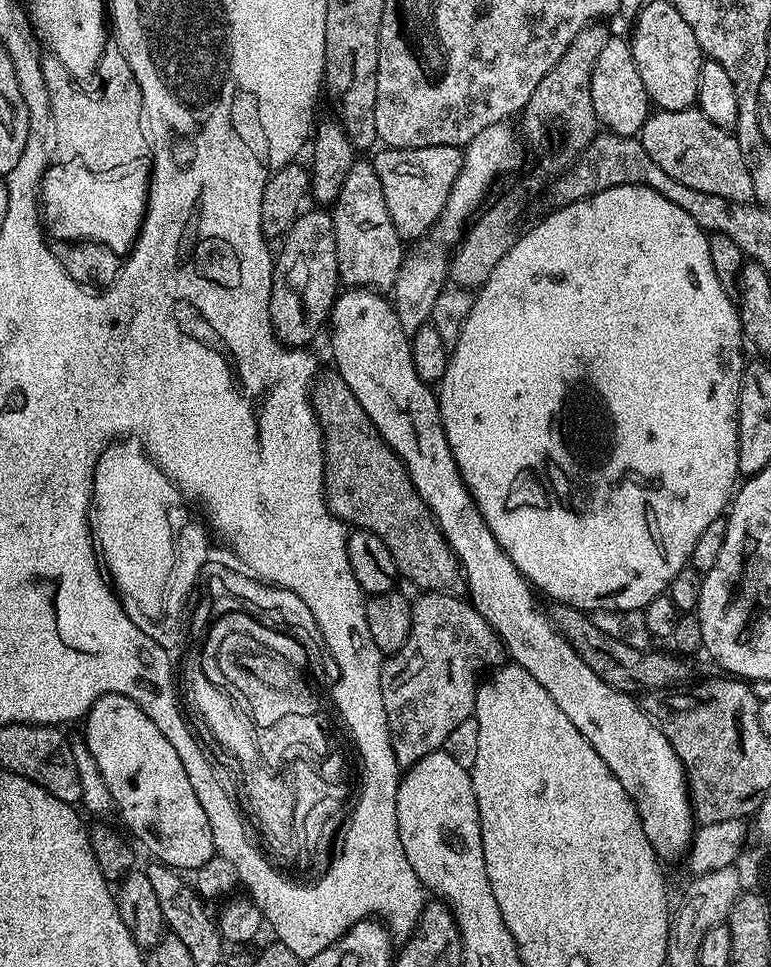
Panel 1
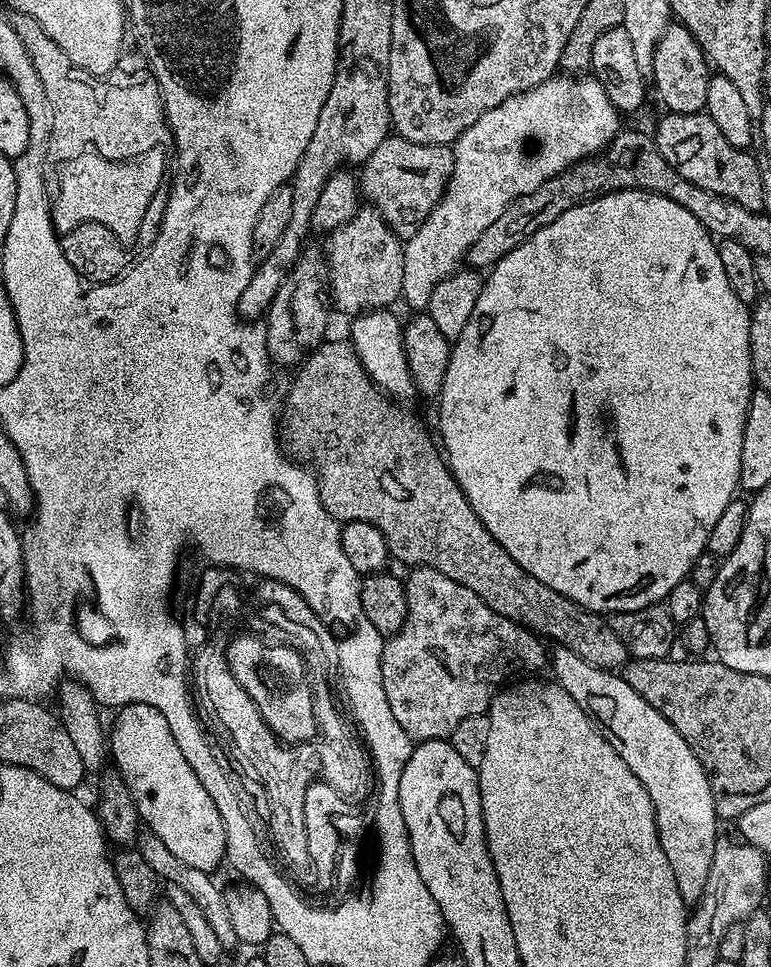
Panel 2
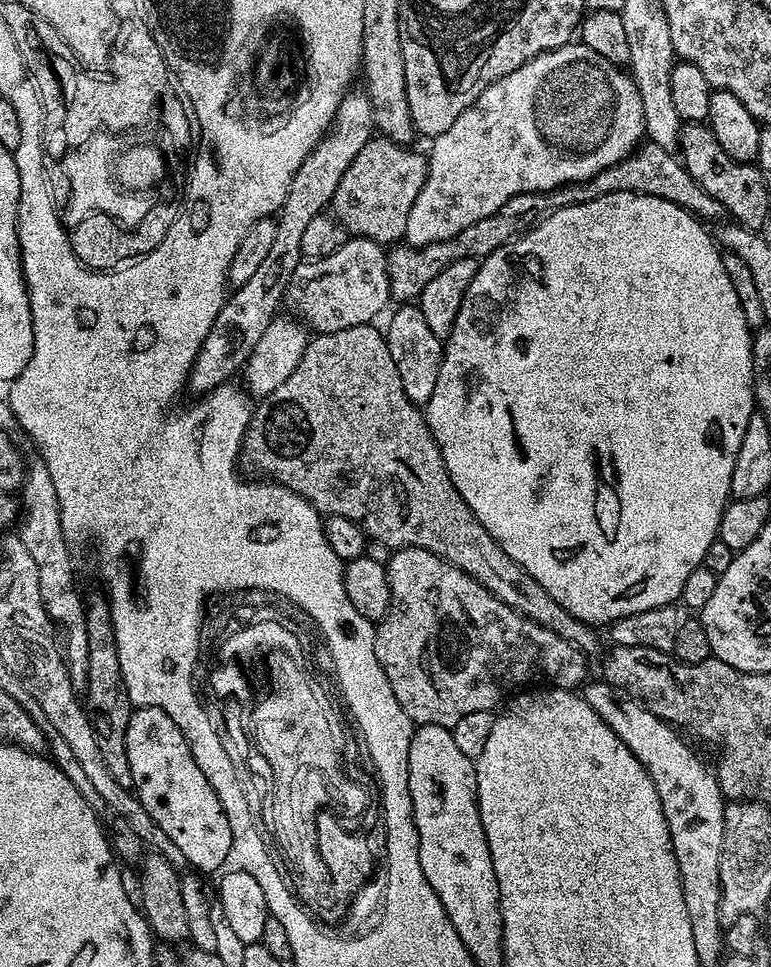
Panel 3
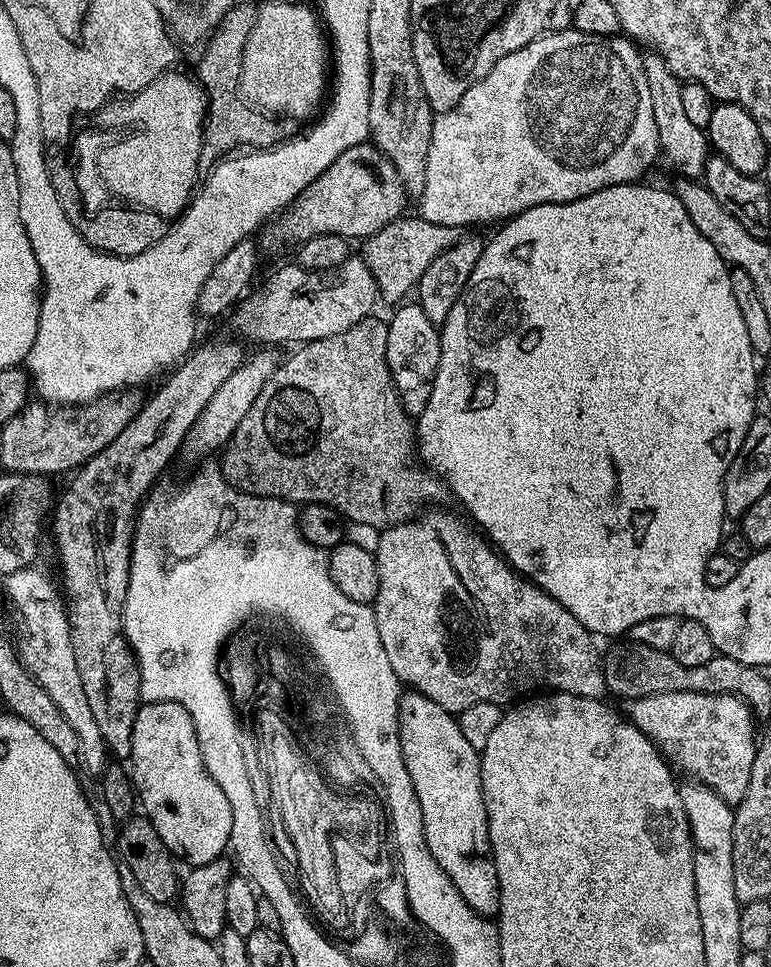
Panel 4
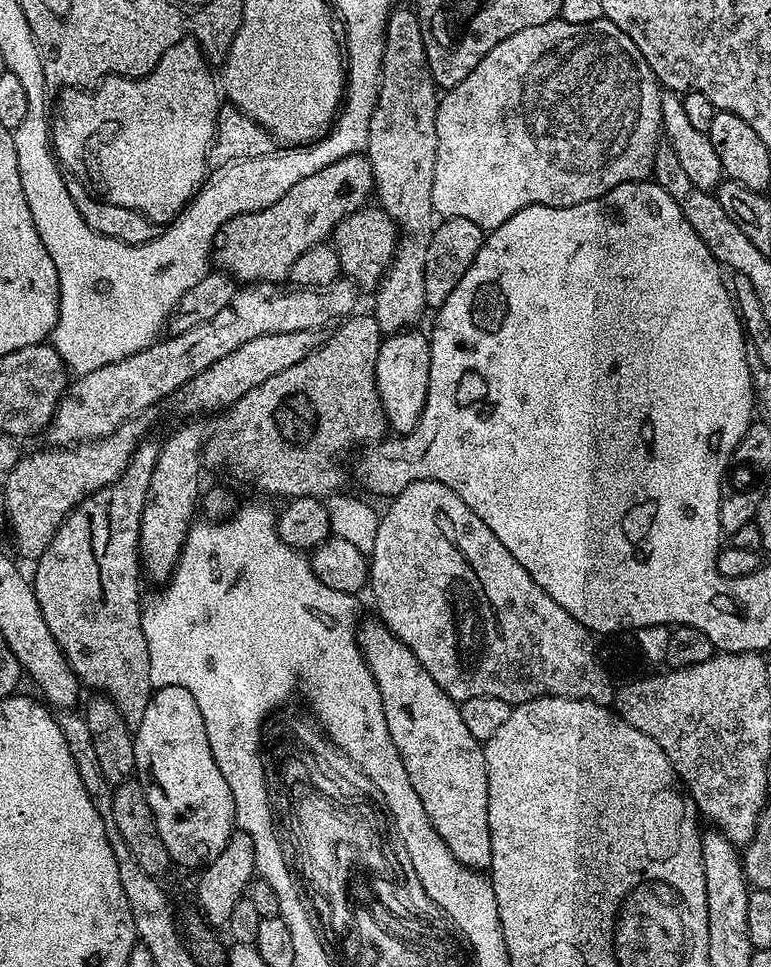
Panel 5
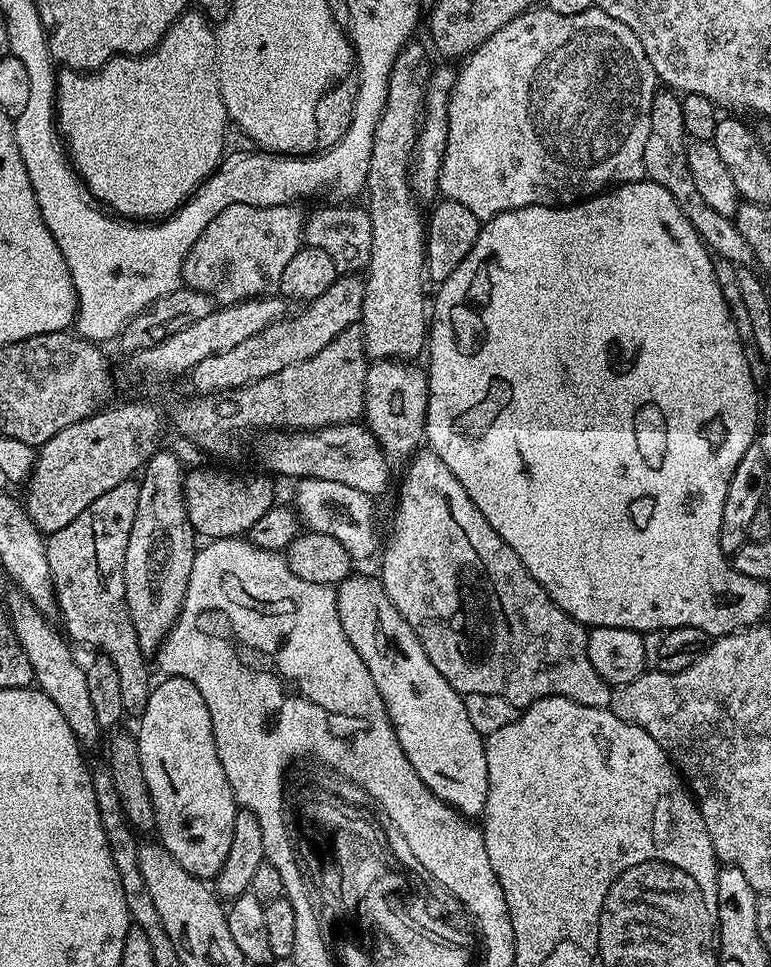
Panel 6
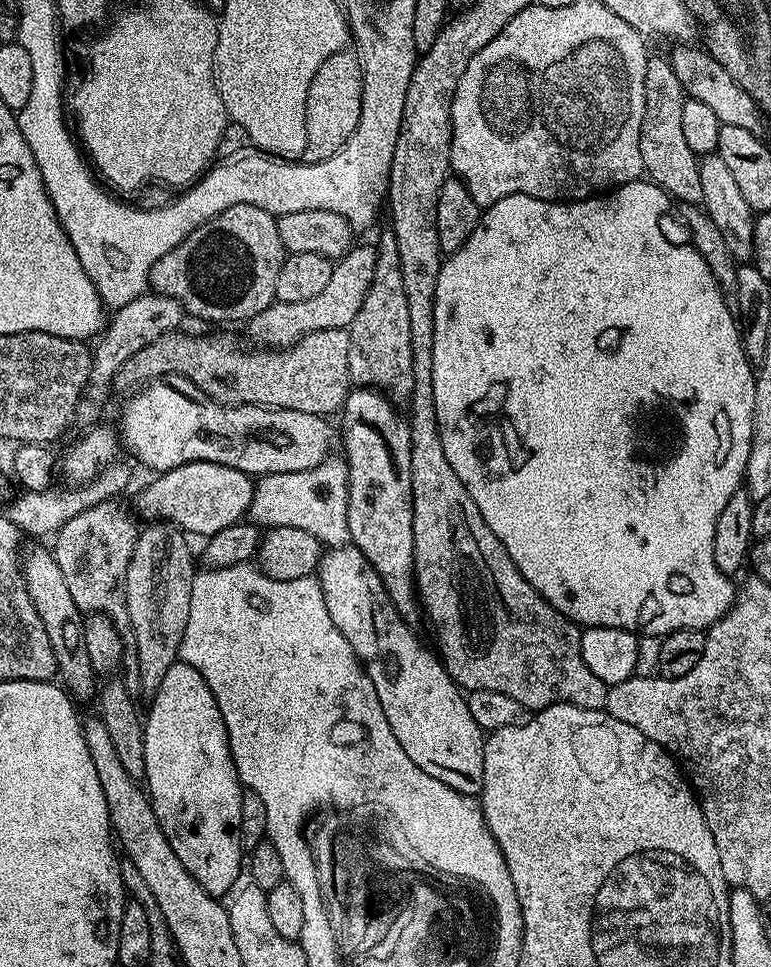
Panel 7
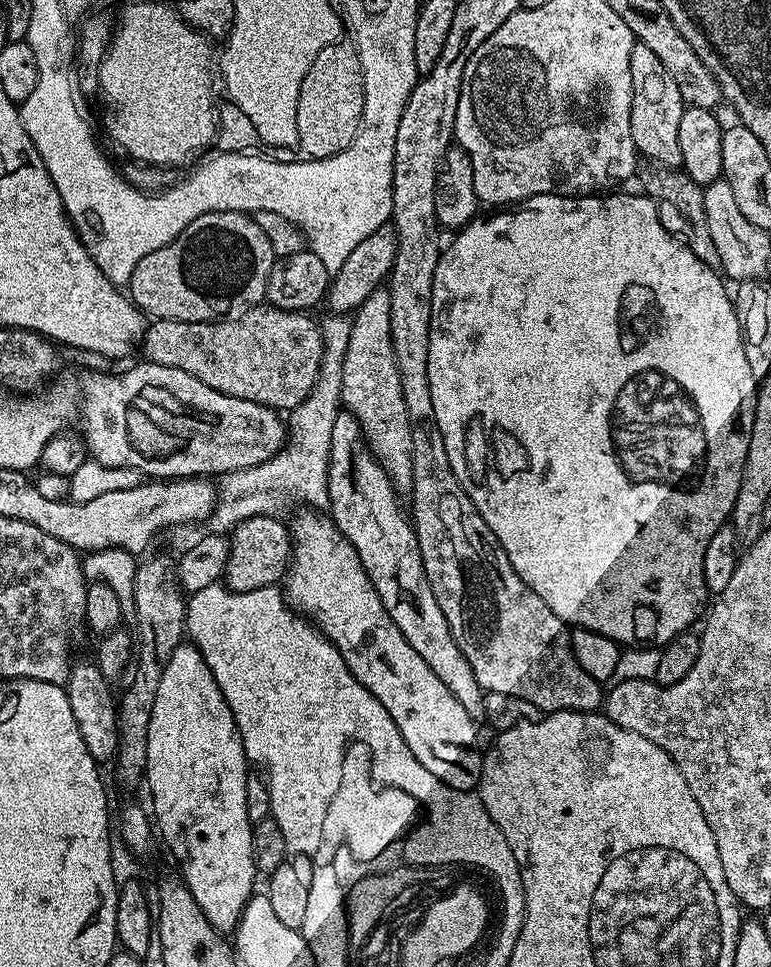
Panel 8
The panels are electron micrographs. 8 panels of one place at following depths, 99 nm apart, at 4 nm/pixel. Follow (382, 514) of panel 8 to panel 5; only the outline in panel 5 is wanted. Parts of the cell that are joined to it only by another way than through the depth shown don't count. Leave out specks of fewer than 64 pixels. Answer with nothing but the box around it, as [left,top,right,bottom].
[376,330,430,433]

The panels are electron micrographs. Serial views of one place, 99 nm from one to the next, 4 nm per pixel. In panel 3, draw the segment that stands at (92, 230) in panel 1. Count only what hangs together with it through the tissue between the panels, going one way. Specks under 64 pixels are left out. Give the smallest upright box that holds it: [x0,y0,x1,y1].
[62,139,153,229]

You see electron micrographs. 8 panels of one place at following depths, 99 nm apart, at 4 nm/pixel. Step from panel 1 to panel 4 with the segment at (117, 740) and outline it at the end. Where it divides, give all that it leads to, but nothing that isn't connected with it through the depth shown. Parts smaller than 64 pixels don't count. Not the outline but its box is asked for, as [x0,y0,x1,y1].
[130,702,232,866]

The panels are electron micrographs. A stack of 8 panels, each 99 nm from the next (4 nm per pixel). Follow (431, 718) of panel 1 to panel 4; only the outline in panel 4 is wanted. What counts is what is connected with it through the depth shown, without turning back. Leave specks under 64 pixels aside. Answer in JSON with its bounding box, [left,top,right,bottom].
[371,515,605,714]

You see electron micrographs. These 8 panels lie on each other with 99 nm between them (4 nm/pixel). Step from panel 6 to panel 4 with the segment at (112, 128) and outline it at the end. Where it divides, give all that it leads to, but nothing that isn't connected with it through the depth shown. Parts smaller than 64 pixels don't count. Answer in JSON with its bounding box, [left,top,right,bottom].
[98,71,208,218]

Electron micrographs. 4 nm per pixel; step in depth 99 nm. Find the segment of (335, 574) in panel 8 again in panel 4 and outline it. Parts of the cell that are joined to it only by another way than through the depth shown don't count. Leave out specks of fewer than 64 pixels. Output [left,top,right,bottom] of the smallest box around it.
[398,691,500,917]

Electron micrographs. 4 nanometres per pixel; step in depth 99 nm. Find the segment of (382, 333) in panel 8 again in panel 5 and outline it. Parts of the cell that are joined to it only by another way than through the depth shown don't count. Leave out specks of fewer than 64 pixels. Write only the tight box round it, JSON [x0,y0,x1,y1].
[366,7,438,333]

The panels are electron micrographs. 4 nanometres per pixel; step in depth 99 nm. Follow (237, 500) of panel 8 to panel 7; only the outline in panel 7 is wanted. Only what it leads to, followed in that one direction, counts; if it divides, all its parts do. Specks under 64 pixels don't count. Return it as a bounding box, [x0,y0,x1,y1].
[248,458,352,545]

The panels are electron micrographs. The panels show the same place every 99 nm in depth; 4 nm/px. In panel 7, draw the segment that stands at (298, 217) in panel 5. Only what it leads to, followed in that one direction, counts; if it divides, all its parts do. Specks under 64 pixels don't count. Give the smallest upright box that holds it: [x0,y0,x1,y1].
[150,204,285,324]

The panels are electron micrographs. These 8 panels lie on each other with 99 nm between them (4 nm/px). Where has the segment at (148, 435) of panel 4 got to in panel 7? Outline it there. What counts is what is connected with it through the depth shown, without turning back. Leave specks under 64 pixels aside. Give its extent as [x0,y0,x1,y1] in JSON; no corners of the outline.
[54,498,140,694]

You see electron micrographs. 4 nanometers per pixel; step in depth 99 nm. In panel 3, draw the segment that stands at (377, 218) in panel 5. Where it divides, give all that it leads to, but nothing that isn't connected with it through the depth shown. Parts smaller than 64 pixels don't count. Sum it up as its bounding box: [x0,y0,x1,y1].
[388,142,725,302]

